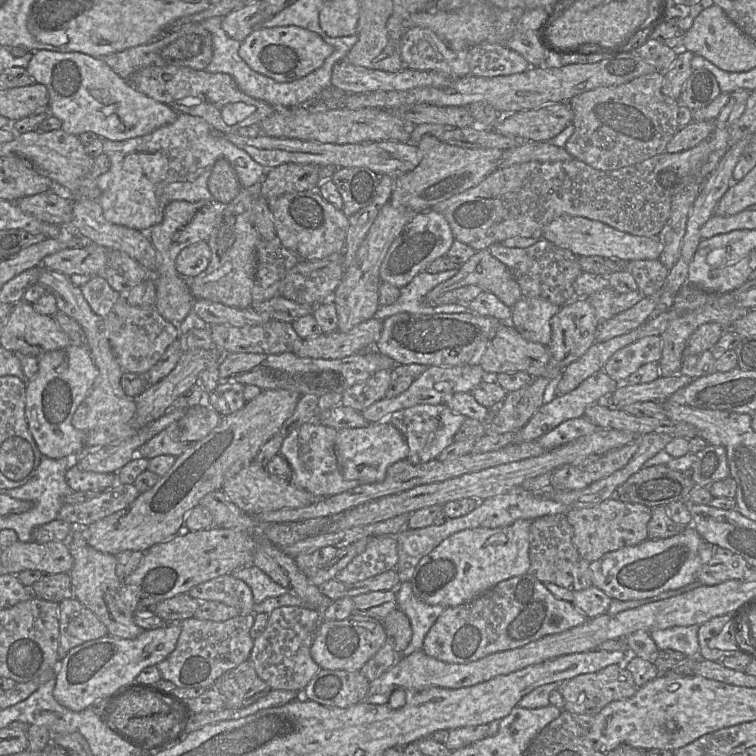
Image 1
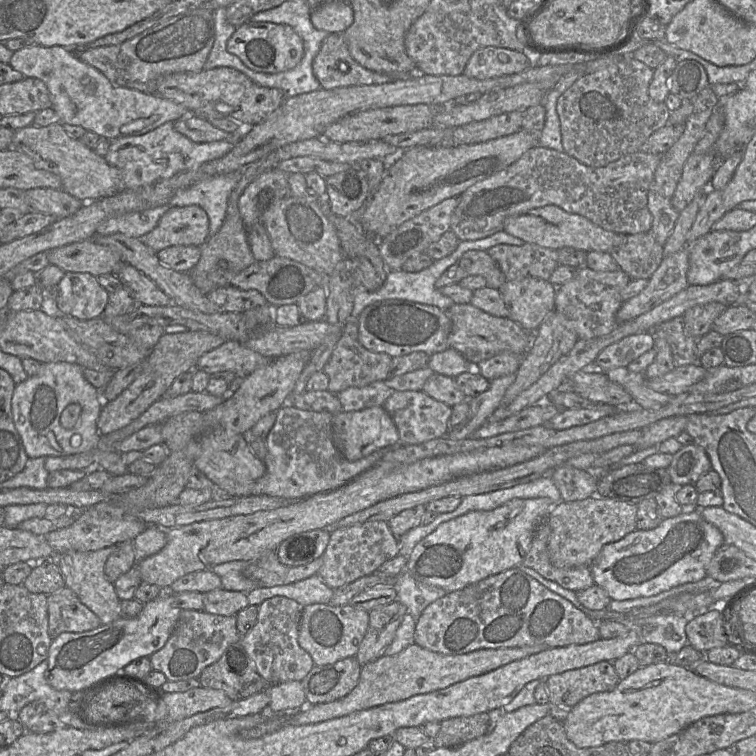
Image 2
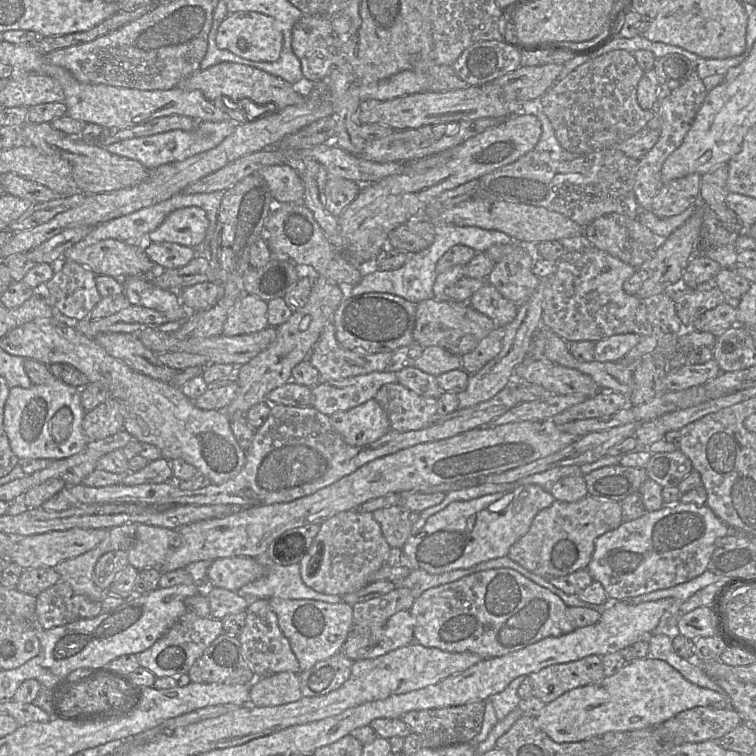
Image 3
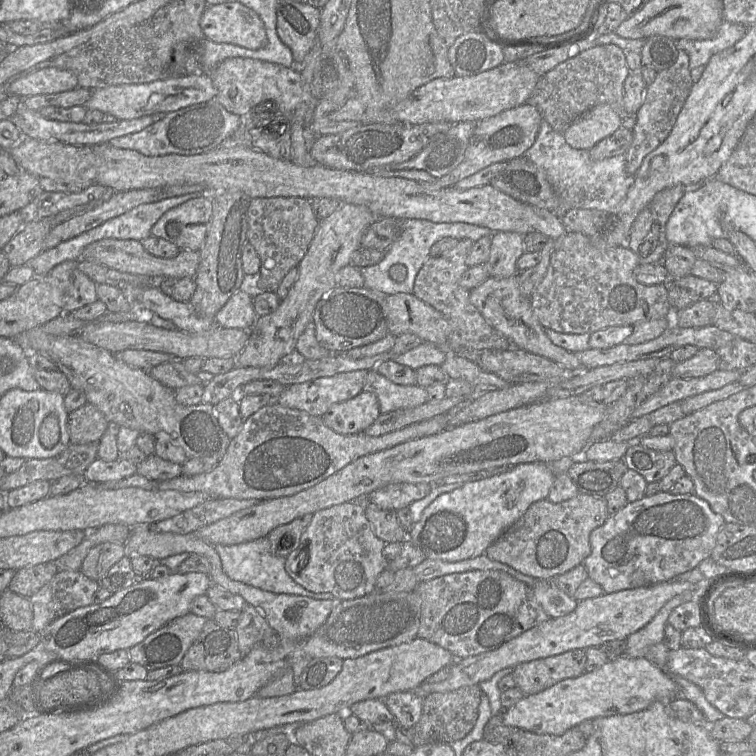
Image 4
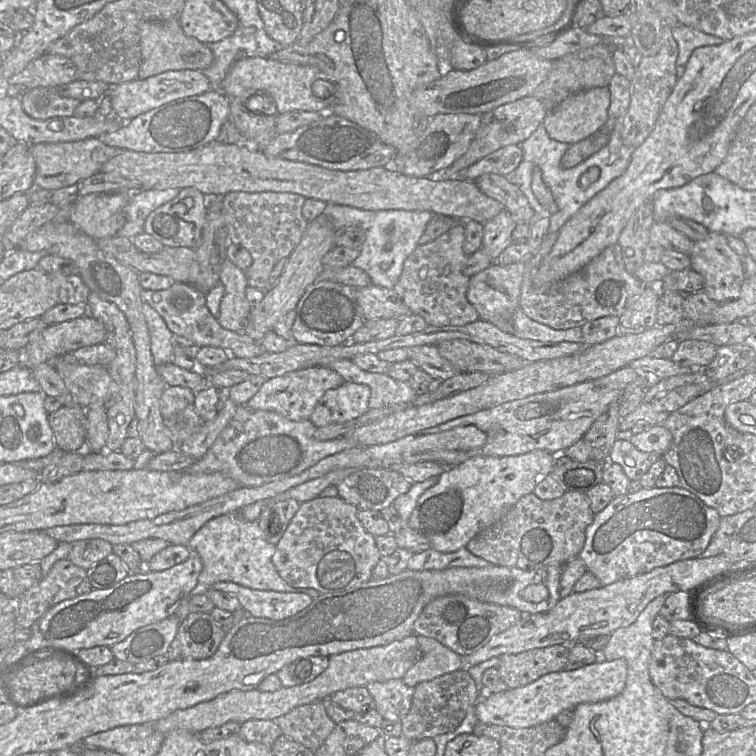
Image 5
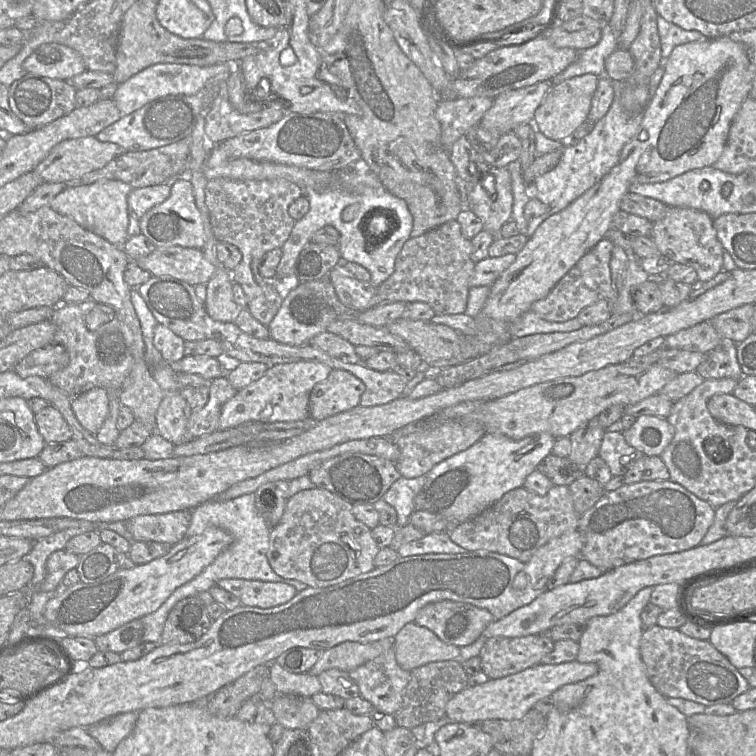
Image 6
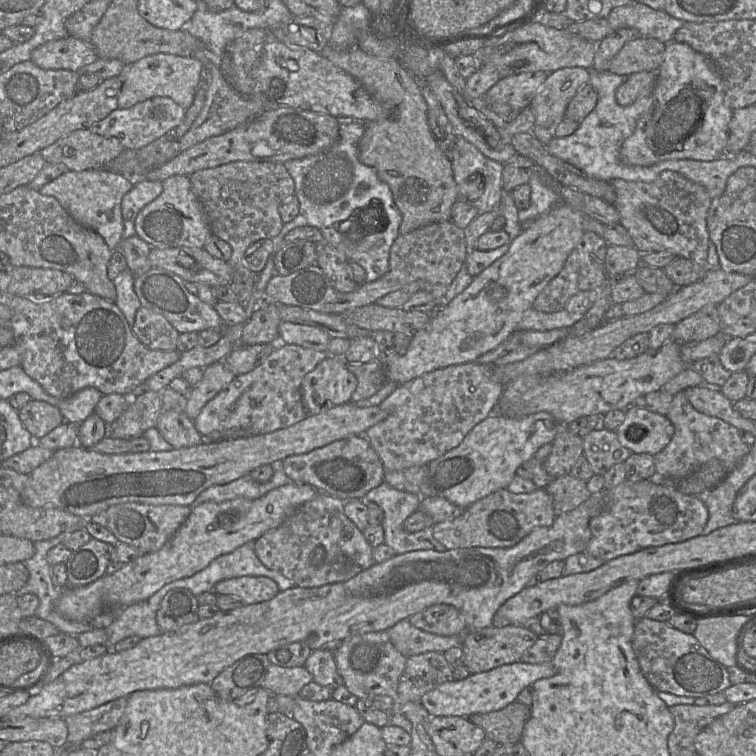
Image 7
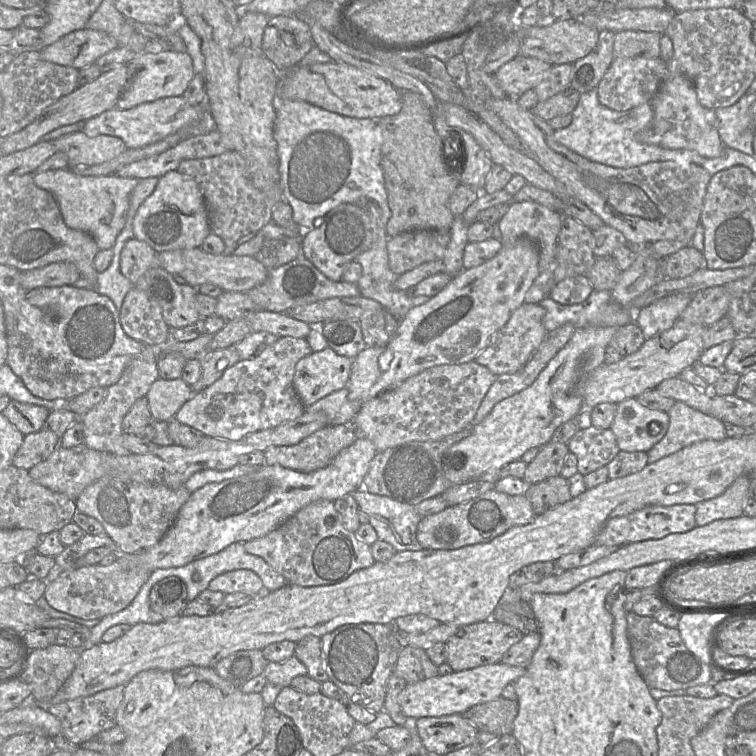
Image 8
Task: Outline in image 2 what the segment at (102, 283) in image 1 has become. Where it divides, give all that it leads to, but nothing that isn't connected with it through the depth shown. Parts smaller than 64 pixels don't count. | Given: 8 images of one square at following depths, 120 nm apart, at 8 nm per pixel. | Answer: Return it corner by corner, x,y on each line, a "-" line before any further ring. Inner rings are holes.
66,272
54,289
59,311
78,320
102,317
109,293
89,273

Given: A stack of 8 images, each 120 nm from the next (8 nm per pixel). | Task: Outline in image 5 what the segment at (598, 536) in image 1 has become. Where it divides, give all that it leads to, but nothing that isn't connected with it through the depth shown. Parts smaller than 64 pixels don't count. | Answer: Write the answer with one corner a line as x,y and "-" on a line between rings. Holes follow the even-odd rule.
566,491
561,497
553,500
542,500
530,493
521,497
499,521
473,537
465,548
490,564
525,571
549,565
564,565
580,554
585,544
586,529
593,522
594,516
589,498
584,493

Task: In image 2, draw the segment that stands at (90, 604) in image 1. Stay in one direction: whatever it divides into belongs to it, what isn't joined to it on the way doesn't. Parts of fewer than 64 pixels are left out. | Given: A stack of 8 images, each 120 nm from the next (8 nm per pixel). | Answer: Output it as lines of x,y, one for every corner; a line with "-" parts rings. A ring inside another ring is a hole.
112,545
89,552
69,551
57,555
56,558
58,568
65,580
65,586
71,589
78,599
99,617
102,624
111,623
122,617
121,600
115,592
114,584
107,579
104,571
106,560
117,547
118,545

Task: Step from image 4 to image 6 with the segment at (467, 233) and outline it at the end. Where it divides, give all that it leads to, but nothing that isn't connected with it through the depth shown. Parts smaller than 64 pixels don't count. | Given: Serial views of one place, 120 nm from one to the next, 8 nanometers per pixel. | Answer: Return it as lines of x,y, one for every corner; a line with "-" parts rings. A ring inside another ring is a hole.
379,187
374,194
360,195
338,188
303,190
310,203
309,211
293,226
289,238
281,247
282,257
277,267
276,279
283,283
283,293
297,285
293,281
294,263
302,249
311,243
312,235
325,226
333,226
339,231
338,249
343,262
355,262
366,268
371,274
371,284
378,286
383,283
394,272
396,257
411,238
413,217
406,202
387,192
384,187
-
376,216
382,218
386,226
382,231
373,231
368,235
368,229

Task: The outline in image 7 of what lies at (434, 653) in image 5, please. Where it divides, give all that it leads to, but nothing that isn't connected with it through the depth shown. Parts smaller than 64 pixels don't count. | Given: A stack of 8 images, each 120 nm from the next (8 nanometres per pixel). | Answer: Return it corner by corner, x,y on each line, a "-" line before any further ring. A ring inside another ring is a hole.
408,619
385,630
395,648
406,658
425,652
445,652
461,644
461,636
440,636
420,630

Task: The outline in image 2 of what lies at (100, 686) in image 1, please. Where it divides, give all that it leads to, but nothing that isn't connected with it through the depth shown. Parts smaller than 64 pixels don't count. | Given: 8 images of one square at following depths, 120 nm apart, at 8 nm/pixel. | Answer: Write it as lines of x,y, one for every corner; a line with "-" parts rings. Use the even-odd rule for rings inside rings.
163,591
161,595
159,595
157,598
143,604
142,611
137,615
136,617
133,618
128,618
128,617
120,617
116,620
114,620
111,623
108,624
101,624
95,629
85,631
85,632
63,632
56,637
54,637
51,641
49,651
48,651
48,656
46,658
46,661
48,661
48,667
45,672
45,678
47,682
55,689
57,690
66,690
70,692
78,692
78,696
74,699
78,699
79,697
87,695
89,692
95,690
98,688
102,683
115,678
121,674
126,674
122,672
123,668
132,662
135,659
138,659
140,657
150,657
153,653
156,651
160,650
168,641
179,617
181,614
181,609
177,606
174,595
173,594
168,594
168,591

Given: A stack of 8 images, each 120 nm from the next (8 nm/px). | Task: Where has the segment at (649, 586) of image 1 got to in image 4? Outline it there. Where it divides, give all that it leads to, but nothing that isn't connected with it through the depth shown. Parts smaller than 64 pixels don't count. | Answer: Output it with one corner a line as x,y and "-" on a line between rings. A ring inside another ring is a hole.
660,491
628,502
605,523
590,534
591,552
584,565
588,577
598,583
605,593
654,585
674,580
678,575
694,569
701,561
711,556
718,533
725,525
724,518
712,511
707,501
693,494
674,494

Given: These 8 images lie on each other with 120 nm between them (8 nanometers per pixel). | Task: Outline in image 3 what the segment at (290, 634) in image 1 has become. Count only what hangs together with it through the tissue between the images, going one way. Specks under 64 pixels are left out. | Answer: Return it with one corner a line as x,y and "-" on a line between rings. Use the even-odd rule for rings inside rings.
268,599
250,602
245,612
246,624
238,639
244,657
257,677
287,671
299,674
301,672
299,662
292,651
289,640
279,627
277,615
271,608

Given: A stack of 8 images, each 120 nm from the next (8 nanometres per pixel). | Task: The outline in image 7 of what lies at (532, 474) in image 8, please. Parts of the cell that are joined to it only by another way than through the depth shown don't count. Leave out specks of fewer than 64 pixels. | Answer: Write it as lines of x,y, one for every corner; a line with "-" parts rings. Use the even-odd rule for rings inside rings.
563,428
551,443
552,449
543,465
551,478
567,475
583,454
583,437

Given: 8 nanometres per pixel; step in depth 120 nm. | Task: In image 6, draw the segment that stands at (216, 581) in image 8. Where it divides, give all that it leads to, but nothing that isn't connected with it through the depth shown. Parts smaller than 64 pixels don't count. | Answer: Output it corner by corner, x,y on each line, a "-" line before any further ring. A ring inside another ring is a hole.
221,579
216,586
238,597
242,605
259,608
285,604
298,593
288,584
260,580

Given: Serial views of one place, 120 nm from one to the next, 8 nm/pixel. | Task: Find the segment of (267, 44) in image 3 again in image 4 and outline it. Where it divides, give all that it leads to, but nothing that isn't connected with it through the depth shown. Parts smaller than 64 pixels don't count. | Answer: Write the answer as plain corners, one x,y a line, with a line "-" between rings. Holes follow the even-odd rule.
238,2
207,6
200,19
200,27
203,39
215,43
250,50
263,48
267,44
265,26
257,13

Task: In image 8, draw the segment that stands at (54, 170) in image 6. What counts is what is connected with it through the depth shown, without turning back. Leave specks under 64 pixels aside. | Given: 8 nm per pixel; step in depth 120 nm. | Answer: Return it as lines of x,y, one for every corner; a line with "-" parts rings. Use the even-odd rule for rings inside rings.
83,131
63,135
53,143
56,151
66,155
69,167
102,164
118,157
127,149
119,137
111,135
89,137

